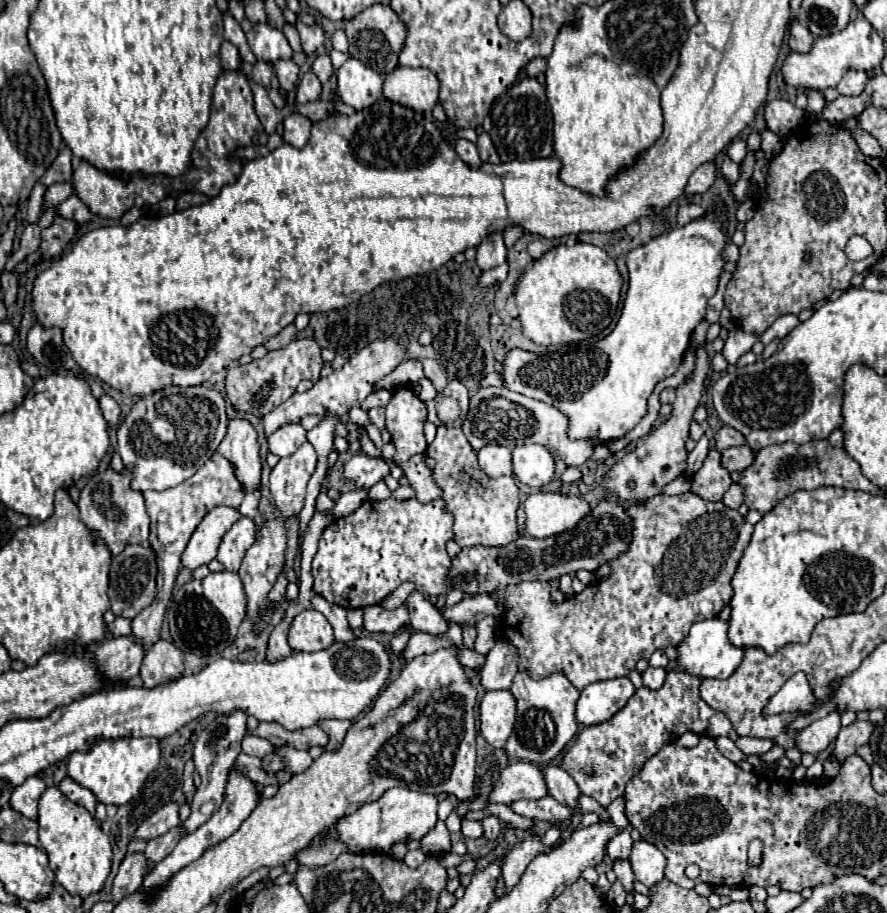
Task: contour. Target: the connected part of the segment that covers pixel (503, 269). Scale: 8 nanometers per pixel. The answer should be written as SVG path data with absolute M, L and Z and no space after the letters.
M504 262L499 265L499 267L495 267L495 269L489 269L489 271L483 271L481 273L481 277L479 277L479 283L483 285L483 287L487 287L487 285L495 285L495 283L501 283L501 281L505 281L505 277L508 274L508 263Z

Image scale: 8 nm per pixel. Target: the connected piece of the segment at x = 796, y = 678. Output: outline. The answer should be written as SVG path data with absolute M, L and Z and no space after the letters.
M795 673L777 695L773 695L765 707L767 715L775 713L793 713L793 711L815 711L815 699L807 677L803 673Z

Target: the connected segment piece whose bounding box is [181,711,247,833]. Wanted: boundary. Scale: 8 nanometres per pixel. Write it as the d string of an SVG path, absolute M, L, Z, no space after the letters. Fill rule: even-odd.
M235 711L229 717L219 715L197 737L197 743L193 747L193 763L195 763L195 771L201 775L201 787L197 789L197 793L193 797L189 819L181 823L185 827L185 833L195 831L199 825L209 821L209 817L219 809L219 805L223 801L229 771L231 771L231 767L233 767L233 763L235 763L235 759L237 759L237 755L241 751L241 739L247 735L245 721L247 721L247 715L243 711Z

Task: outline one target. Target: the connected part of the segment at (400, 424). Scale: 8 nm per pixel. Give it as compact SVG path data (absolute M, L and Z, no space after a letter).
M399 387L385 407L387 431L397 447L393 461L401 463L417 453L425 453L427 443L423 425L427 421L427 405L407 387Z

